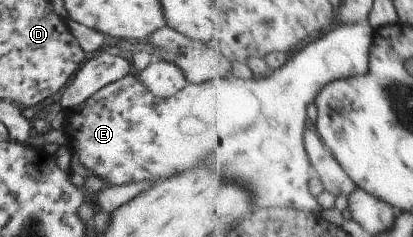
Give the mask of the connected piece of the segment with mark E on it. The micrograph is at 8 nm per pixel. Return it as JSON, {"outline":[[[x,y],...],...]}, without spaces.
{"outline":[[[358,22],[355,24],[342,24],[342,25],[336,25],[336,27],[333,30],[330,30],[327,34],[325,34],[324,37],[321,37],[320,39],[316,40],[315,42],[312,42],[312,45],[307,45],[304,49],[301,49],[300,51],[296,52],[288,59],[288,61],[277,70],[273,70],[270,75],[268,76],[256,76],[251,75],[246,72],[237,71],[233,75],[230,75],[229,77],[223,78],[222,80],[220,78],[214,78],[213,80],[208,80],[199,84],[186,84],[182,89],[179,89],[178,92],[174,93],[173,96],[165,97],[164,99],[160,99],[157,97],[154,97],[145,87],[141,84],[139,81],[139,78],[134,78],[133,74],[126,74],[124,77],[121,77],[120,79],[117,79],[116,81],[104,84],[101,88],[98,88],[98,91],[95,91],[93,94],[90,94],[88,97],[84,98],[77,106],[71,107],[71,109],[64,108],[62,112],[63,118],[65,119],[65,122],[63,123],[63,133],[67,134],[70,140],[69,148],[70,155],[73,154],[78,157],[78,161],[80,162],[80,165],[84,167],[84,169],[88,169],[90,173],[92,173],[94,176],[97,176],[101,178],[102,180],[106,181],[106,183],[110,183],[111,186],[123,186],[124,184],[129,184],[132,182],[157,182],[166,178],[169,178],[170,176],[175,176],[176,174],[181,174],[182,172],[188,171],[190,168],[194,168],[196,166],[204,165],[205,161],[208,159],[208,155],[212,153],[212,161],[220,161],[220,149],[222,149],[222,159],[226,161],[226,163],[222,163],[224,167],[227,167],[227,173],[230,174],[230,177],[233,178],[233,181],[238,185],[244,185],[244,188],[247,191],[250,191],[252,195],[254,195],[254,203],[253,207],[256,207],[256,209],[260,209],[261,207],[290,207],[290,209],[297,209],[298,211],[303,212],[312,212],[314,215],[320,215],[319,213],[322,211],[323,207],[320,205],[320,202],[318,201],[317,196],[312,195],[312,191],[310,191],[310,178],[314,175],[314,169],[313,165],[311,164],[311,158],[309,157],[309,153],[307,152],[306,148],[306,141],[305,141],[305,130],[306,129],[306,119],[308,119],[308,115],[306,115],[306,107],[310,105],[310,103],[315,103],[316,99],[319,97],[319,93],[323,91],[324,88],[327,87],[328,84],[333,82],[334,80],[339,80],[342,78],[357,76],[357,75],[364,75],[365,73],[369,72],[369,65],[371,64],[371,45],[374,44],[374,39],[376,37],[376,29],[370,25],[370,23],[366,22]]]}

